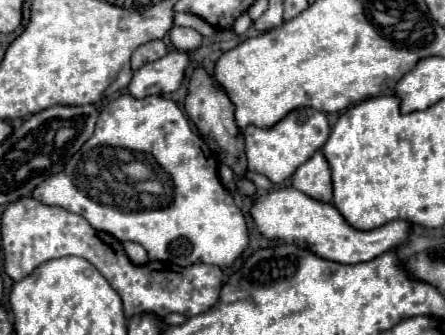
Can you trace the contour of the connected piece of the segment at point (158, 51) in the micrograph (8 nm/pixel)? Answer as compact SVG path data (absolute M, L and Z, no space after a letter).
M154 39L154 41L148 41L144 45L140 45L134 55L132 55L132 69L140 69L144 63L150 63L150 61L156 61L160 57L166 55L166 45L162 39Z

